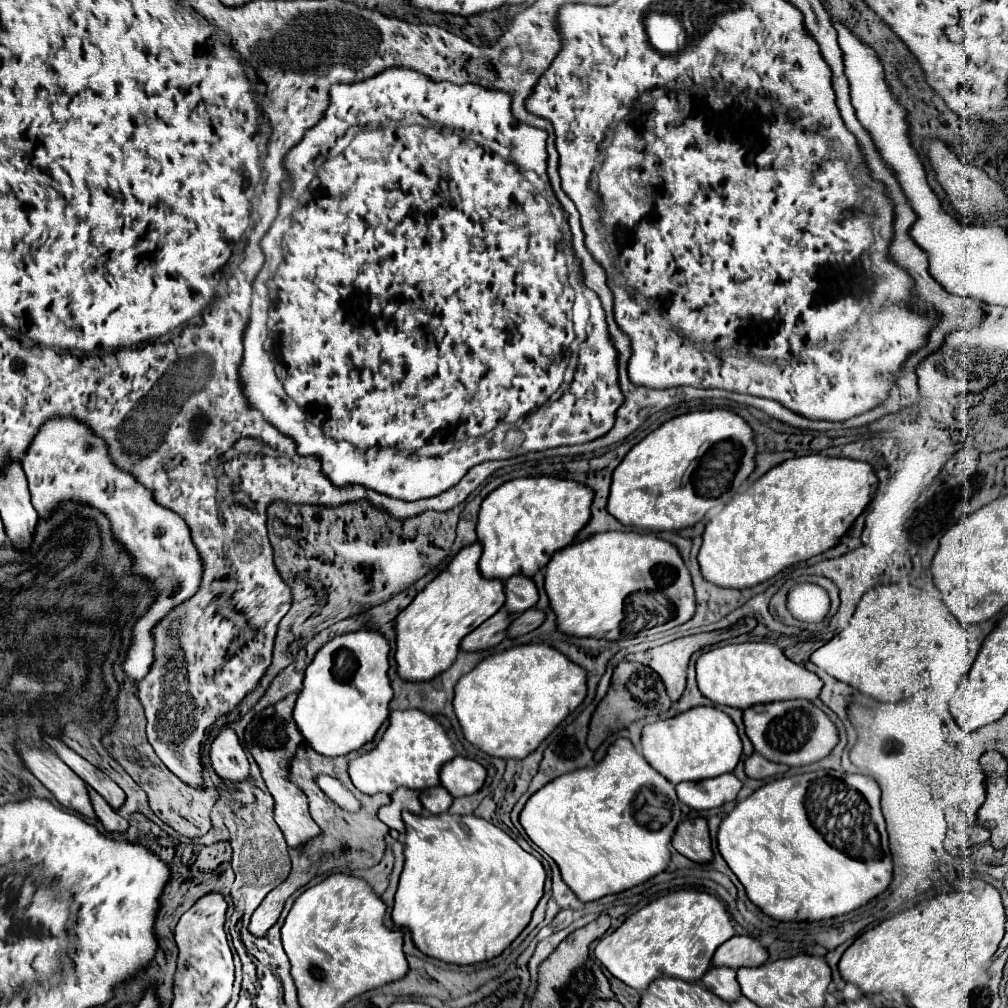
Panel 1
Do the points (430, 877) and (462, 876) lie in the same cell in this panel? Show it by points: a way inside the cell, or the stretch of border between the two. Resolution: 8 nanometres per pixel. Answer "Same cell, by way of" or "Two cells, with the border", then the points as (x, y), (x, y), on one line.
Same cell, by way of (445, 872)

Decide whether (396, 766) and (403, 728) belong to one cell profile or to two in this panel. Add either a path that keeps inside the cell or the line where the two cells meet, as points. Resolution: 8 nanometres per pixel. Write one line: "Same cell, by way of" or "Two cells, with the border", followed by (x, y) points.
Same cell, by way of (403, 747)

